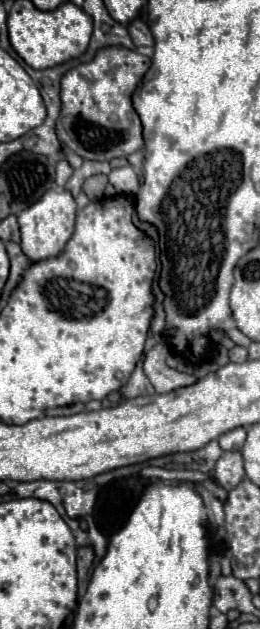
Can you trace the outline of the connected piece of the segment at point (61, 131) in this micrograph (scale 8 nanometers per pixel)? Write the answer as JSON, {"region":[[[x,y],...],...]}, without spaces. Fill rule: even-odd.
{"region":[[[104,48],[92,62],[66,72],[60,94],[62,112],[56,122],[60,142],[84,160],[112,160],[142,150],[142,122],[132,106],[132,94],[148,68],[150,58],[144,54],[128,48]]]}

